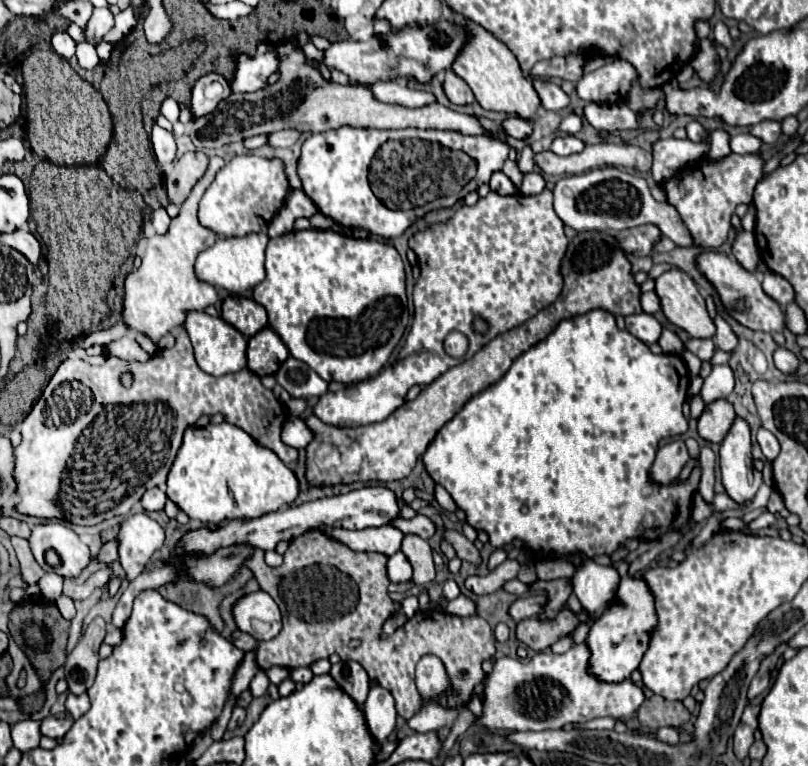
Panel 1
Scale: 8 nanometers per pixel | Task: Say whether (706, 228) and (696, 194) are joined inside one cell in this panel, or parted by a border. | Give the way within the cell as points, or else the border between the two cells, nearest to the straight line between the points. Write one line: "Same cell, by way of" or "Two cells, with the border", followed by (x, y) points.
Same cell, by way of (690, 207)

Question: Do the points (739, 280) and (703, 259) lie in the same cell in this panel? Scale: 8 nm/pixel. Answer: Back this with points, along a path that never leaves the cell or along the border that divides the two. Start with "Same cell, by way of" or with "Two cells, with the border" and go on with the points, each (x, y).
Same cell, by way of (732, 273)

